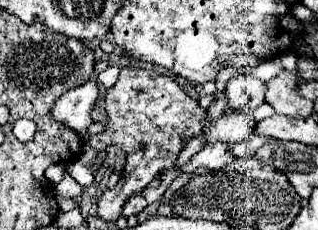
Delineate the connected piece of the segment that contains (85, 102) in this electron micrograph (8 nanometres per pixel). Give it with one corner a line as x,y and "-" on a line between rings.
90,79
84,85
80,85
78,89
70,89
68,93
64,93
52,107
54,119
70,129
74,129
82,143
86,143
90,139
88,135
88,127
92,125
92,109
94,103
98,99
98,87
96,83

